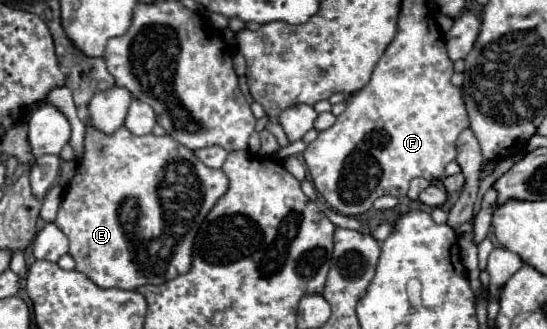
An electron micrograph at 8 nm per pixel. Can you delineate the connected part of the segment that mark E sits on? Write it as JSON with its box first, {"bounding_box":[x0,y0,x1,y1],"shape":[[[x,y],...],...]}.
{"bounding_box":[55,122,227,290],"shape":[[[87,122],[87,138],[85,138],[85,150],[87,154],[83,156],[83,162],[79,162],[77,166],[77,172],[73,176],[73,180],[67,184],[65,188],[65,196],[63,196],[63,202],[61,202],[61,208],[57,212],[57,218],[55,218],[55,224],[67,234],[67,238],[71,240],[71,246],[69,246],[69,254],[75,258],[77,266],[75,270],[77,272],[83,272],[87,274],[99,288],[107,290],[107,288],[123,288],[123,290],[135,290],[139,286],[145,286],[145,284],[165,284],[173,278],[177,278],[179,274],[185,274],[187,270],[191,270],[191,264],[193,264],[193,256],[191,256],[191,250],[193,250],[193,240],[195,240],[195,234],[199,230],[199,222],[201,218],[205,218],[203,214],[207,214],[211,210],[211,206],[215,206],[215,202],[227,192],[227,176],[221,168],[209,168],[209,166],[203,166],[189,148],[181,146],[179,142],[175,142],[171,136],[153,136],[153,134],[147,134],[147,136],[135,136],[131,134],[127,128],[119,128],[115,134],[111,136],[105,136],[101,134],[99,130],[95,130],[89,122]]]}

